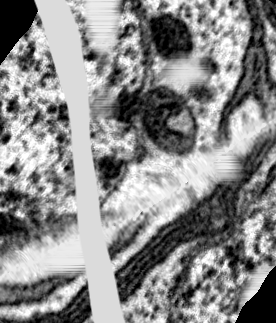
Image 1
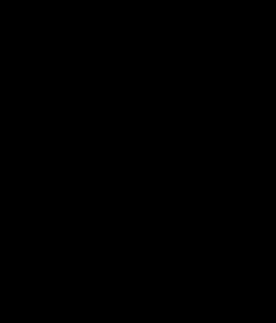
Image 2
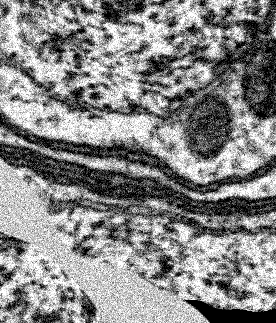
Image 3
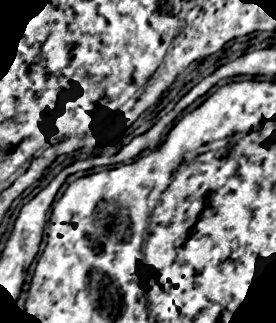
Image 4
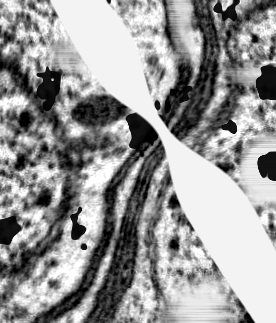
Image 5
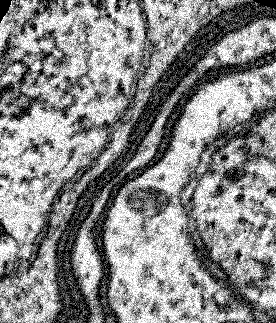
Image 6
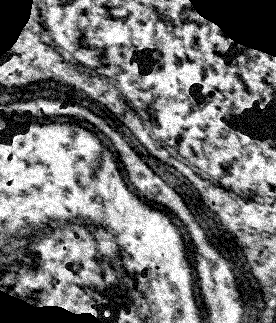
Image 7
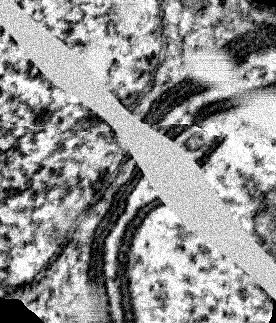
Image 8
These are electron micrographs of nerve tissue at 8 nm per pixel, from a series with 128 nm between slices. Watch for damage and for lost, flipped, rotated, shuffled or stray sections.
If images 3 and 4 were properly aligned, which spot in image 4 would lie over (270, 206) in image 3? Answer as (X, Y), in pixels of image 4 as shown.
(9, 201)

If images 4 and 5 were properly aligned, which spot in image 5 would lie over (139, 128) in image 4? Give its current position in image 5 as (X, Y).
(142, 200)

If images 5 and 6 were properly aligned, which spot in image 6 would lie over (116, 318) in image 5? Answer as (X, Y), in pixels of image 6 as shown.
(180, 27)

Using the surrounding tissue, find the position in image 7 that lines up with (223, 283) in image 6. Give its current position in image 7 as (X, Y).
(3, 223)

